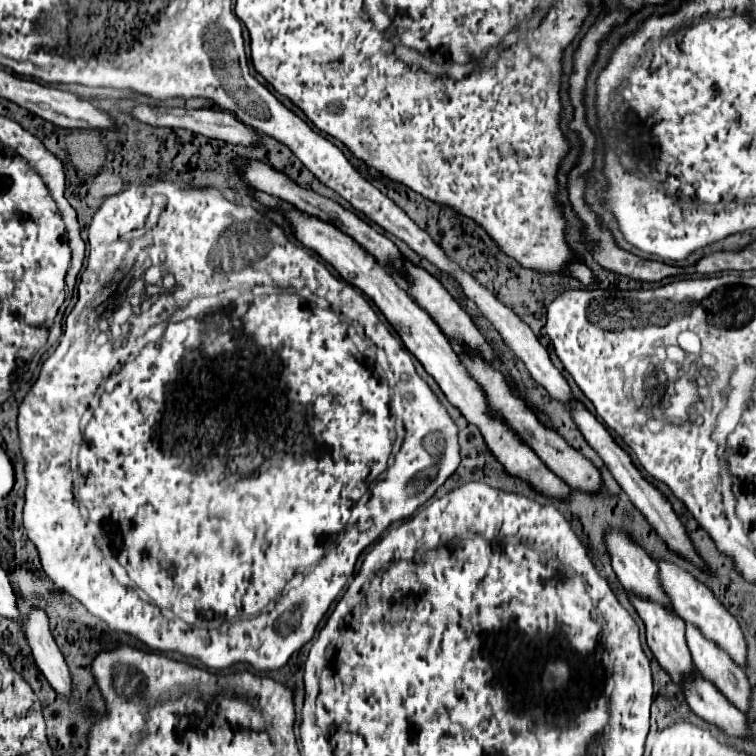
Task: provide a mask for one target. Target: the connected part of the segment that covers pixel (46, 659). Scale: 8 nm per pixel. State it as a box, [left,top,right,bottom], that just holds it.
[24,609,72,697]

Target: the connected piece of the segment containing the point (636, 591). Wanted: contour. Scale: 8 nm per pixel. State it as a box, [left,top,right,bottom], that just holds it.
[606,529,674,613]

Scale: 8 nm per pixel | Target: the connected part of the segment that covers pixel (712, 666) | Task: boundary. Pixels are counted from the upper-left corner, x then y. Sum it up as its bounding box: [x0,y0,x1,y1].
[686,623,752,713]

